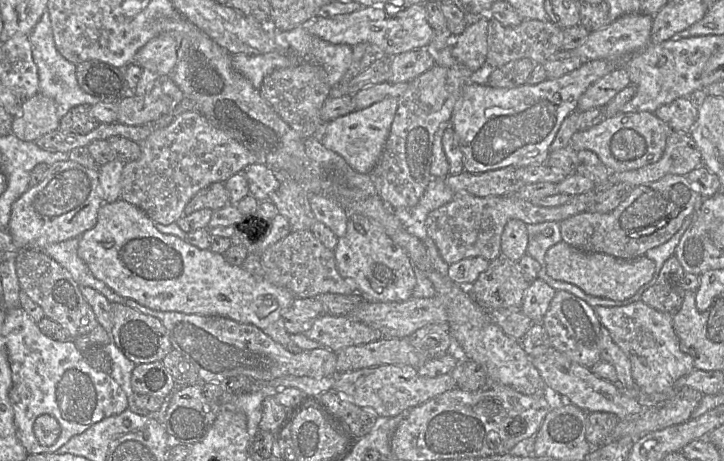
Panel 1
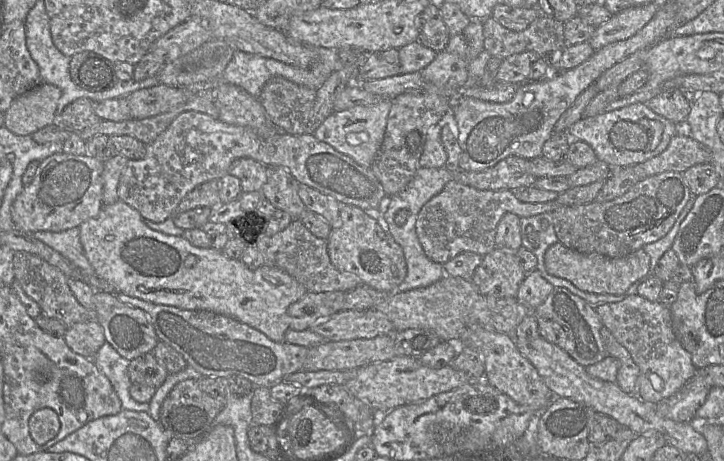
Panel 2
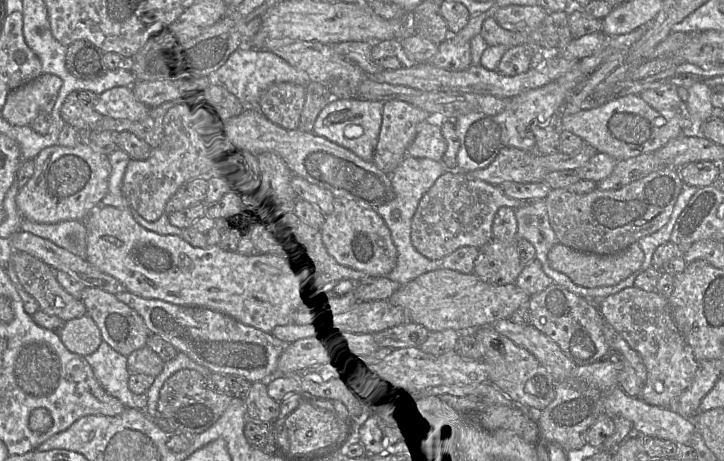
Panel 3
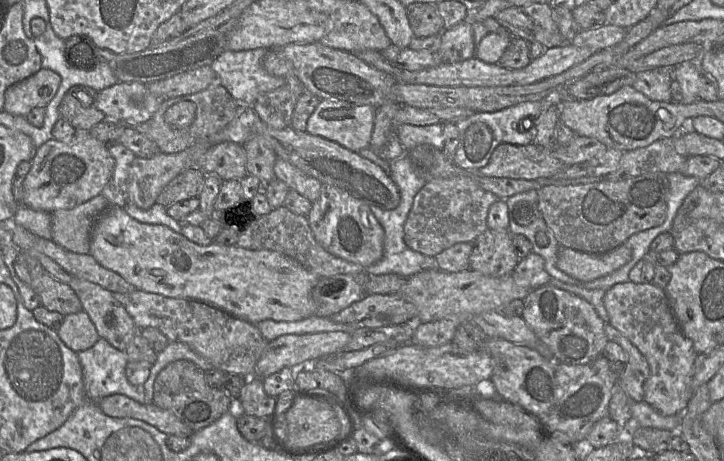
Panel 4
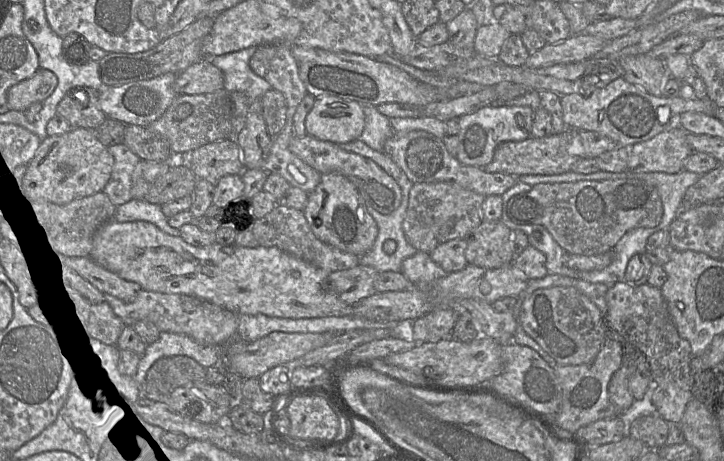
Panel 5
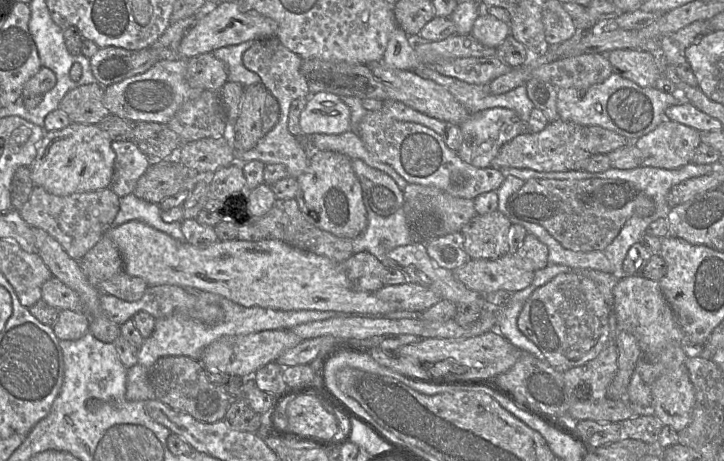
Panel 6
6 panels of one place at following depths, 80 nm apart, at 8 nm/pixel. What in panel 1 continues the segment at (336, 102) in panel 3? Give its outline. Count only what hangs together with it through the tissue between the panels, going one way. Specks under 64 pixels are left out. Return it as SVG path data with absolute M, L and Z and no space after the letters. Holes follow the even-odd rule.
M386 98L365 109L354 110L324 123L322 144L343 157L357 172L370 174L383 152L397 108L398 98Z

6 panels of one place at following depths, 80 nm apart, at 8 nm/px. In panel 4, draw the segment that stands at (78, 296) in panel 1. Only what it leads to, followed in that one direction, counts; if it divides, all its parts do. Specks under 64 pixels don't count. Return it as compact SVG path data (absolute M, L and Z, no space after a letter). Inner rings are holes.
M19 252L14 268L17 276L32 288L46 309L63 316L82 311L81 301L73 289L52 277L36 258Z

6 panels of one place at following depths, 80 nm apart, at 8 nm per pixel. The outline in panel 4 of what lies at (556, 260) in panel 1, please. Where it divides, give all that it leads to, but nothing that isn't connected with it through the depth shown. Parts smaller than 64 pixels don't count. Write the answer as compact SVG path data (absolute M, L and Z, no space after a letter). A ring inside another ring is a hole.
M625 244L603 254L588 254L560 246L556 266L573 278L589 282L611 274L628 263L631 257L631 248Z

